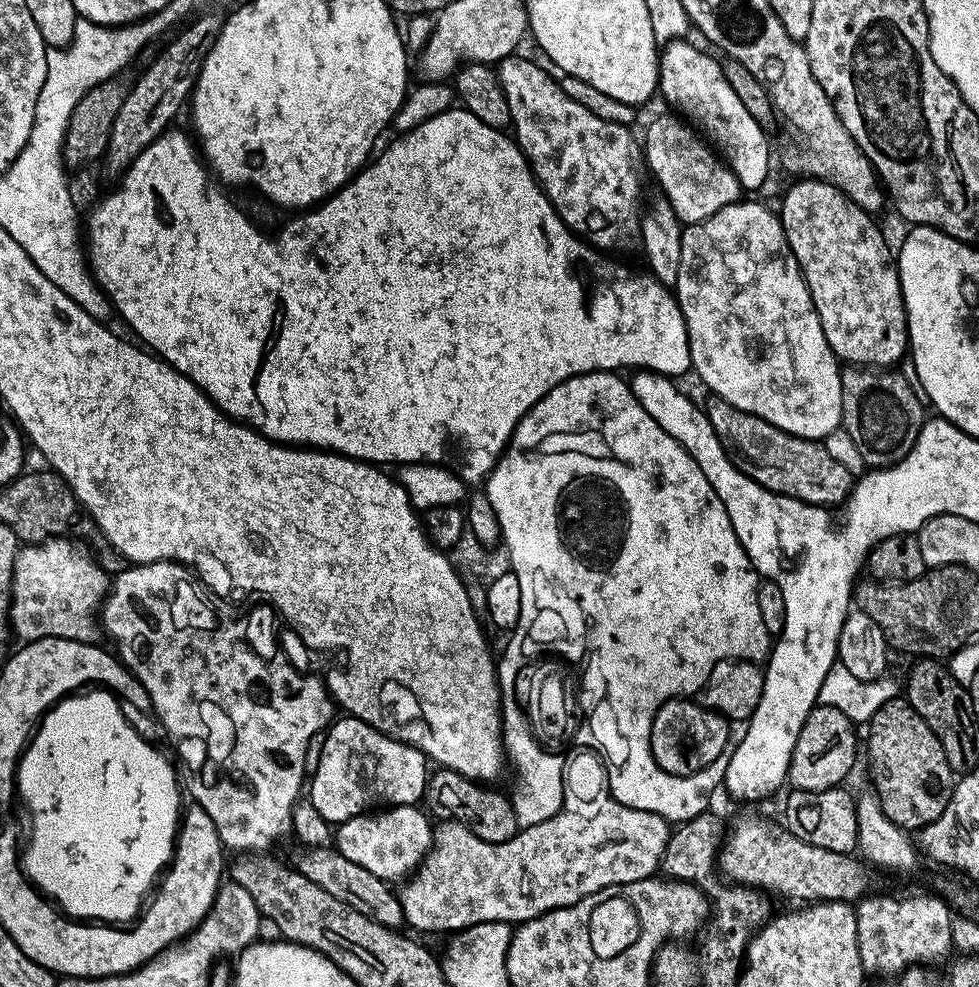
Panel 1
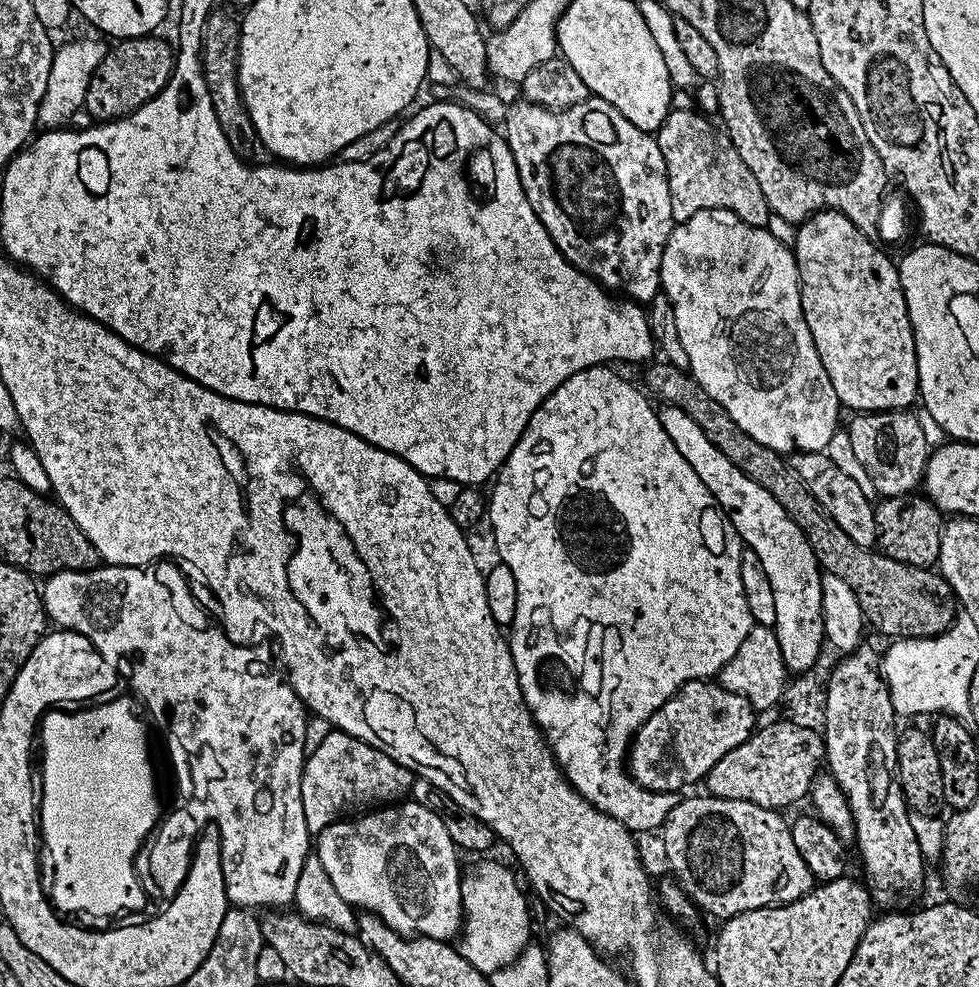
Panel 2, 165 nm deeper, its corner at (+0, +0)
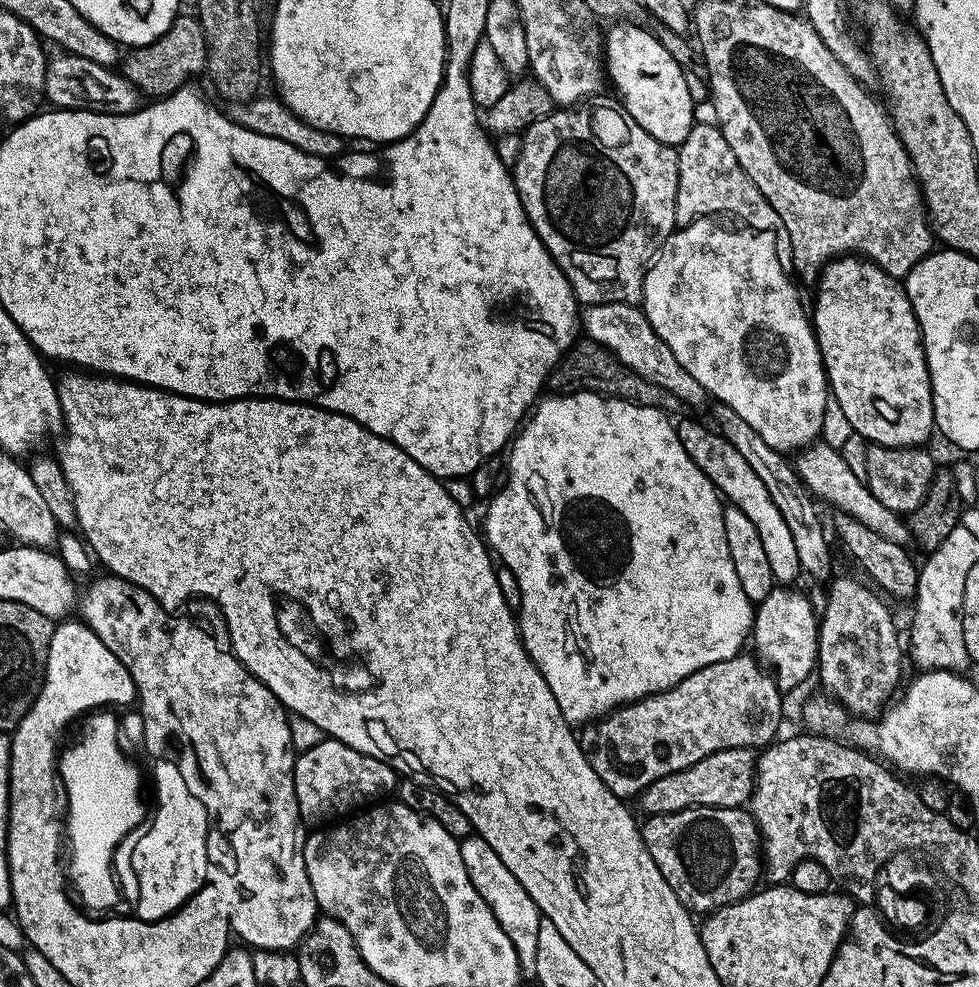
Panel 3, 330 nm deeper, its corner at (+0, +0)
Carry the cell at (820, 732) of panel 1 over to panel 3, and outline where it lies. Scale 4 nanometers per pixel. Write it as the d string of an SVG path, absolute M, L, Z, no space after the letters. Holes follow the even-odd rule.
M727 748L718 750L686 770L674 770L650 786L646 786L638 797L640 808L648 816L669 816L687 808L740 808L752 798L756 783L757 753L750 748Z

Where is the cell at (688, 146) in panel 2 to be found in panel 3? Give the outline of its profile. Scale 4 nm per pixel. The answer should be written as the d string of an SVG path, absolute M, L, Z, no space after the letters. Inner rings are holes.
M693 123L690 134L678 145L678 198L674 202L674 218L677 225L692 224L696 220L719 217L719 212L728 216L737 216L741 225L757 232L770 232L777 245L788 243L786 226L778 218L778 210L766 202L762 190L750 182L750 174L742 170L730 142L720 132L715 123Z

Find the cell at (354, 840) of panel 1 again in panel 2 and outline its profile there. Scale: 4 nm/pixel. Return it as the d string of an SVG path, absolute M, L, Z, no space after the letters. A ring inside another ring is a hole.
M397 802L355 818L337 820L315 837L314 854L322 862L326 874L330 874L334 890L338 890L339 896L347 904L376 916L401 936L451 941L461 931L464 911L460 897L462 867L456 861L458 849L450 834L446 834L442 818L438 818L438 814L426 806L415 802Z

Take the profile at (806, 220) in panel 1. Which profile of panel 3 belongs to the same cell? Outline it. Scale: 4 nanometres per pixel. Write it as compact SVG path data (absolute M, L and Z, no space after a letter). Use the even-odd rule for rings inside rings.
M859 255L837 256L818 277L816 305L810 308L812 330L820 347L824 372L828 376L831 399L840 407L851 431L868 441L891 448L914 448L927 445L936 428L932 401L932 383L924 340L920 337L918 318L903 283L886 274L871 260Z

